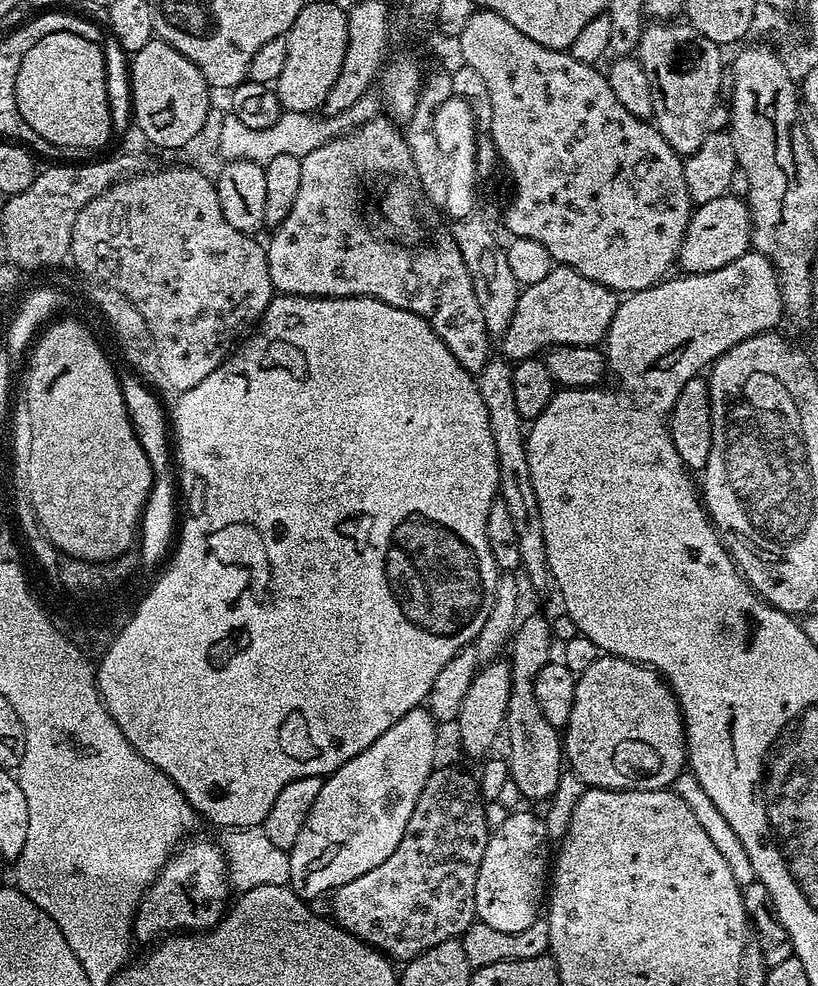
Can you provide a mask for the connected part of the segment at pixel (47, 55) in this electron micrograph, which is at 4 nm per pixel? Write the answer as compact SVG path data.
M55 32L34 42L34 47L22 58L22 66L18 70L16 97L18 110L22 110L22 118L30 122L34 134L42 134L42 138L58 150L100 148L108 139L113 139L108 105L108 72L104 68L103 47L97 41L88 40L76 32Z

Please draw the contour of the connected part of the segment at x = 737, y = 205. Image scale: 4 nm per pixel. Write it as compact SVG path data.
M736 194L714 198L714 202L699 205L693 211L684 241L680 247L678 264L685 273L713 272L746 254L752 248L752 215L747 199Z

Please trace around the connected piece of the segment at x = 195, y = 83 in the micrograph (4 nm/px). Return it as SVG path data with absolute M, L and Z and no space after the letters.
M153 38L142 46L130 60L130 75L132 78L132 111L134 113L135 127L140 127L140 132L152 144L160 148L184 148L188 143L195 141L202 130L202 122L206 122L210 101L210 89L202 78L198 66L190 62L174 46L164 40Z

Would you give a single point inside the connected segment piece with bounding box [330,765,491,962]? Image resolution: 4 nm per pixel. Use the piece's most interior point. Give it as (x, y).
(425, 893)

